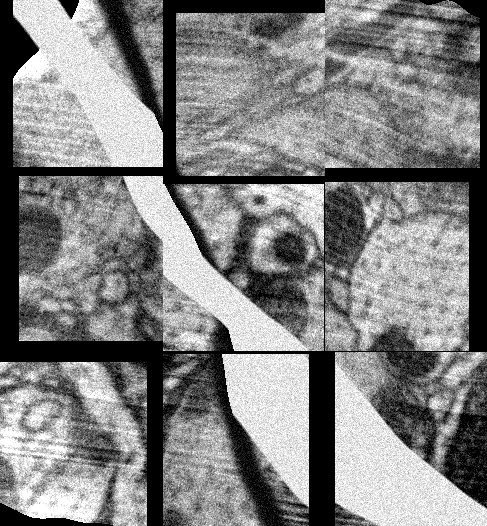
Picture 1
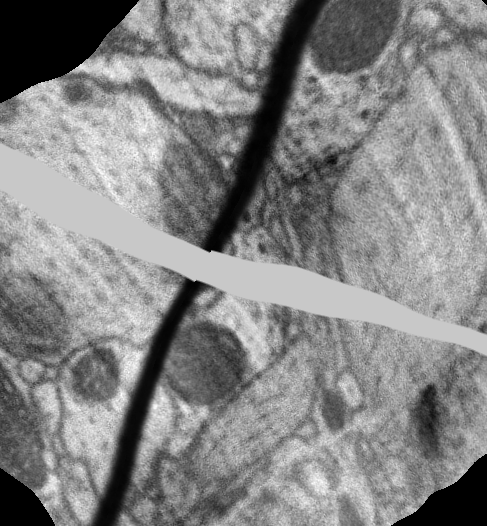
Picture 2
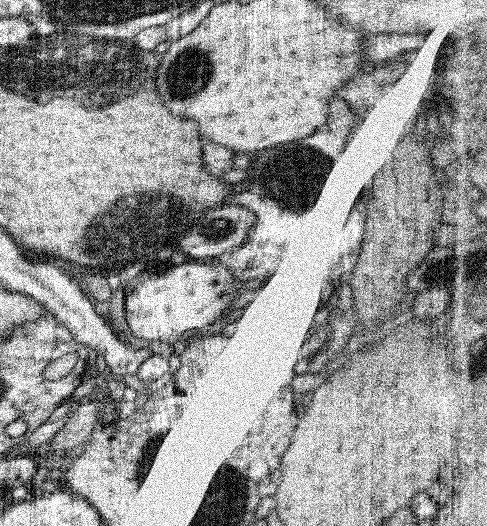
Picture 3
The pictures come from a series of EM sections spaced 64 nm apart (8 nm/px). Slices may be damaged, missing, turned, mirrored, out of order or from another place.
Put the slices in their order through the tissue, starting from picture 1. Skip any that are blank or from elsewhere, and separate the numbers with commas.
1, 3, 2

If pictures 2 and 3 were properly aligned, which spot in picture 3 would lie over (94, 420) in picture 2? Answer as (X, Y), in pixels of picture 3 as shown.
(216, 43)

